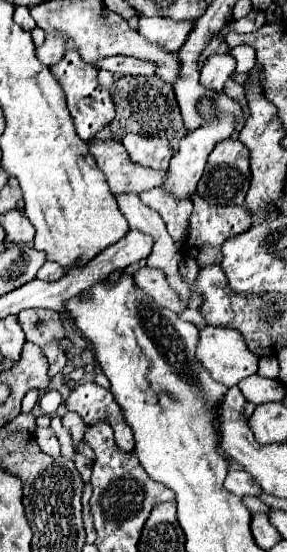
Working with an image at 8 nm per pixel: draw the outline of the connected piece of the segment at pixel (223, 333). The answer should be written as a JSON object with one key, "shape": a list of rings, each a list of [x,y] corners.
{"shape":[[[213,325],[201,327],[199,329],[199,341],[195,347],[195,355],[207,367],[211,377],[225,387],[233,387],[241,379],[257,373],[257,361],[259,359],[247,349],[243,335],[239,331],[229,329],[229,327],[213,327]]]}

